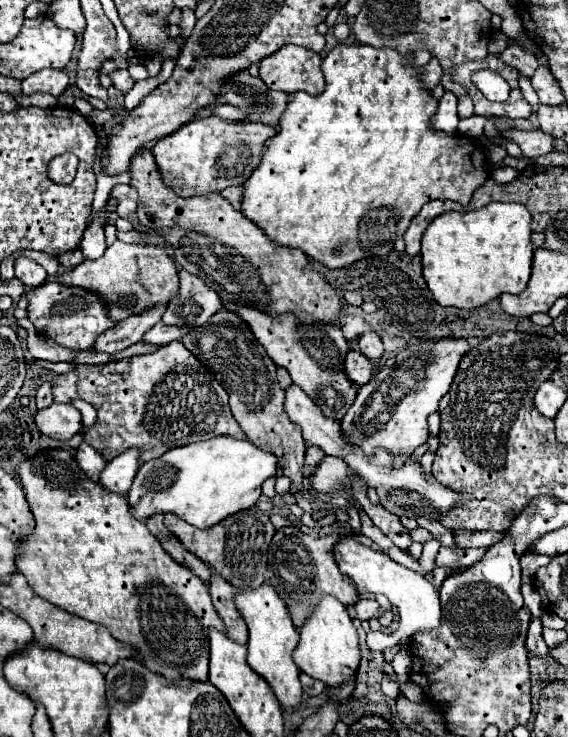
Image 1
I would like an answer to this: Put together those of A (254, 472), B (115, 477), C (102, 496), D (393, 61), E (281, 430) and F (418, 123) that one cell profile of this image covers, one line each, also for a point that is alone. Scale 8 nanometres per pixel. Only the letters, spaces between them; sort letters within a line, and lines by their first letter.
A
B
C
D F
E

